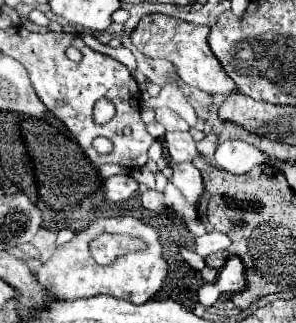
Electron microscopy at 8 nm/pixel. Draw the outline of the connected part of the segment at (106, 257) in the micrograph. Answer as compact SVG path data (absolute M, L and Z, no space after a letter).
M101 234L91 242L91 256L95 258L95 262L101 262L101 264L109 264L117 256L123 256L133 250L143 250L143 242L139 238L121 236L121 234L119 236Z

